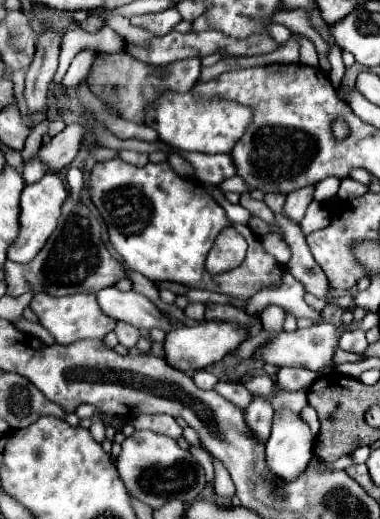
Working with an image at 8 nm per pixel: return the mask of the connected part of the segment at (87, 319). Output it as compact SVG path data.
M37 293L37 295L33 295L29 307L39 317L39 323L61 345L69 345L79 339L103 339L117 325L115 319L111 319L99 311L99 307L95 303L95 295L91 295L91 293L75 293L75 295L67 295L67 297L51 297L51 295Z

